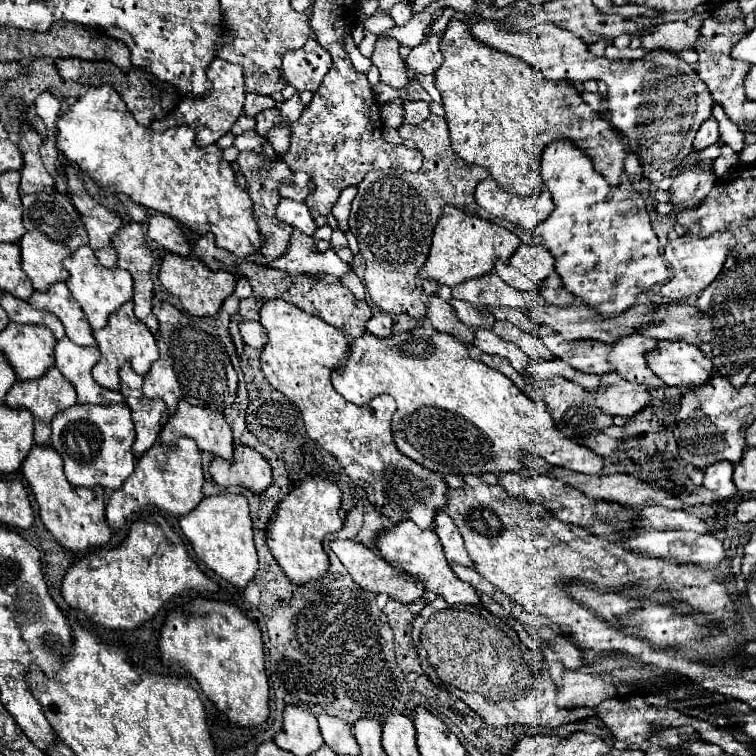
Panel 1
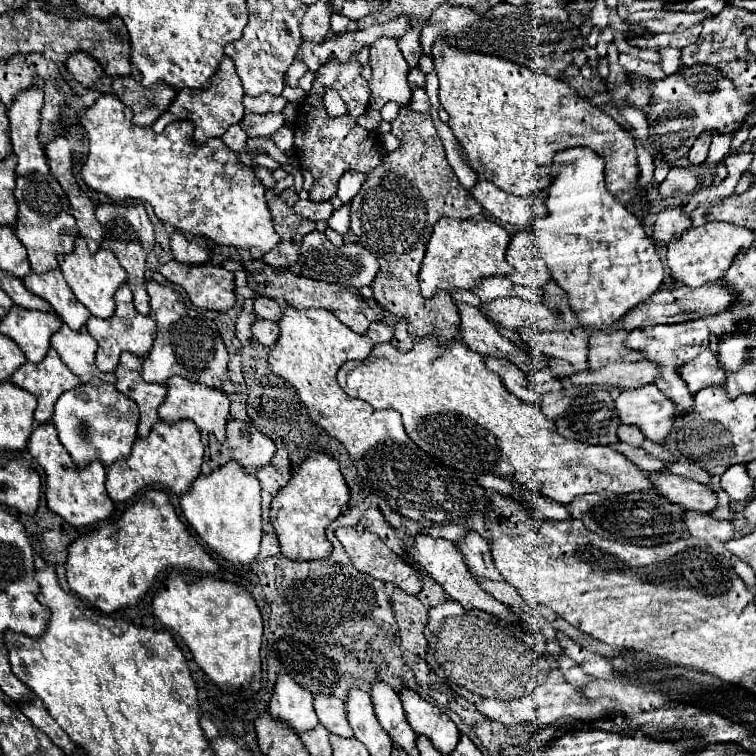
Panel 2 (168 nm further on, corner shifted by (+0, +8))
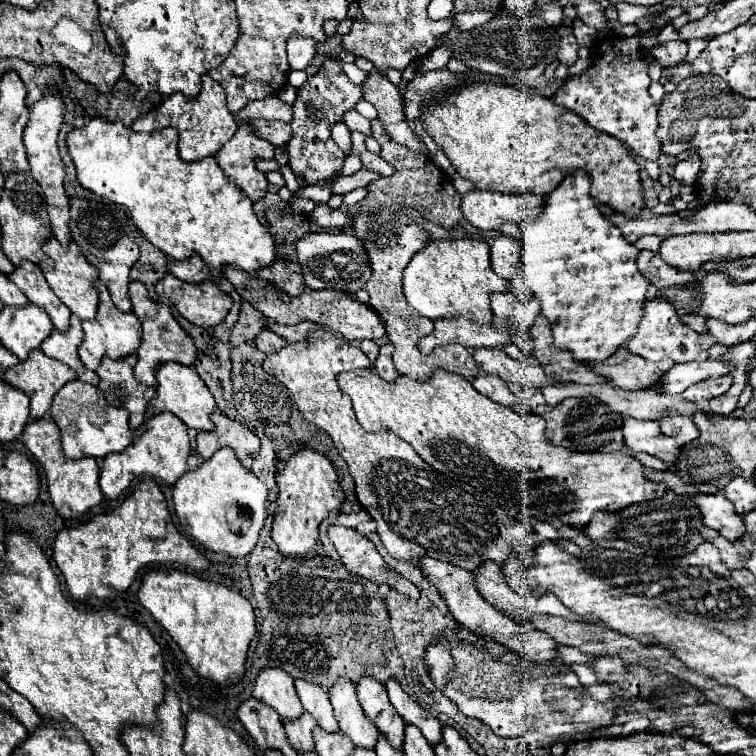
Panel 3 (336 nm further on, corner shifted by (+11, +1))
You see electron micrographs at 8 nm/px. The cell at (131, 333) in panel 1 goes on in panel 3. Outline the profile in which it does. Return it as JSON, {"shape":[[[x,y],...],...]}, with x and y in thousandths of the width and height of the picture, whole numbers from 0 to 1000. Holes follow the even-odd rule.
{"shape":[[[127,372],[124,374],[130,390],[132,390],[132,401],[130,401],[130,414],[122,425],[111,425],[108,433],[111,433],[111,454],[106,456],[103,467],[106,467],[106,475],[111,480],[114,488],[127,488],[132,483],[132,475],[135,472],[146,472],[146,475],[159,475],[164,470],[172,470],[172,467],[180,467],[183,456],[185,456],[185,425],[177,414],[164,414],[164,411],[156,411],[153,403],[148,401],[146,390],[143,390],[143,382]]]}

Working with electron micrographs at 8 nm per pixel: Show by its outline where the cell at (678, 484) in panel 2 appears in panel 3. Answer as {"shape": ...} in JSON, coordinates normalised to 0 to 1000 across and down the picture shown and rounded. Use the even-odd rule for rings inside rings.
{"shape":[[[926,652],[926,655],[918,655],[915,663],[921,665],[921,671],[926,671],[934,697],[947,700],[963,716],[976,716],[984,710],[987,705],[984,689],[955,652],[950,655]]]}

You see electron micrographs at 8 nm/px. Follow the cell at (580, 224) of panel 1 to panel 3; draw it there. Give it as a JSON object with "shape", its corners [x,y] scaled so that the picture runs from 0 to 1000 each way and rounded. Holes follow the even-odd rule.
{"shape":[[[772,226],[751,231],[722,263],[712,287],[701,287],[688,295],[690,300],[690,337],[688,356],[696,380],[714,396],[717,417],[730,435],[733,459],[757,467],[759,478],[780,480],[799,478],[825,454],[831,454],[844,435],[847,419],[852,419],[852,398],[857,385],[857,369],[852,369],[841,353],[844,329],[825,316],[817,300],[791,279],[780,261],[780,237]]]}

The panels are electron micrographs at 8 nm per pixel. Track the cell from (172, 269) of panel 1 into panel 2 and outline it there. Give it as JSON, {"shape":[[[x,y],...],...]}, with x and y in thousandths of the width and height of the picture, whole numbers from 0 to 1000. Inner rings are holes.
{"shape":[[[226,344],[210,352],[210,360],[226,373],[239,378],[255,405],[290,410],[298,413],[311,402],[311,373],[308,360],[292,352],[274,352],[274,349],[239,349]]]}

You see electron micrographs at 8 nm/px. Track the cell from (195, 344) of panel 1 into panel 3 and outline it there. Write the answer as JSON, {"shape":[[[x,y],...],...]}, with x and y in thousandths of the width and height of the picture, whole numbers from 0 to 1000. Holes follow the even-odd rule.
{"shape":[[[185,372],[172,374],[172,398],[175,398],[175,411],[188,427],[188,454],[183,459],[183,480],[177,483],[177,496],[185,507],[193,509],[206,509],[206,491],[212,483],[220,478],[235,478],[243,483],[257,483],[259,478],[259,456],[257,448],[235,430],[235,425],[228,419],[225,406],[209,403],[198,396],[193,380]]]}

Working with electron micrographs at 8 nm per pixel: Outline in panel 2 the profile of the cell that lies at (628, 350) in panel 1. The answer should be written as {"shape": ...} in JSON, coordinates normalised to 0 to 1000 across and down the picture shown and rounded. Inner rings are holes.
{"shape":[[[896,418],[896,421],[890,421],[888,429],[864,429],[864,431],[852,429],[837,437],[837,439],[832,439],[832,447],[827,450],[829,460],[845,463],[845,466],[853,468],[853,476],[872,481],[874,495],[869,497],[866,511],[872,511],[885,529],[890,529],[893,534],[901,534],[903,545],[911,545],[917,540],[917,524],[914,524],[914,519],[909,519],[909,508],[898,500],[896,487],[901,481],[917,476],[938,455],[938,437],[935,437],[933,426],[917,423],[911,431],[906,431],[903,426],[911,423],[911,421],[914,418]]]}

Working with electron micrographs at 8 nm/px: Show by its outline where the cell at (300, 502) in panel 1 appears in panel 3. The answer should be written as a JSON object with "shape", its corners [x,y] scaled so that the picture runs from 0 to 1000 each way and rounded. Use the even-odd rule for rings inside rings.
{"shape":[[[413,594],[392,597],[373,623],[365,628],[370,657],[368,657],[368,679],[360,694],[360,713],[365,716],[373,734],[381,737],[405,737],[413,739],[423,729],[421,694],[437,676],[450,673],[455,663],[455,652],[447,639],[447,628],[439,618],[439,610]]]}

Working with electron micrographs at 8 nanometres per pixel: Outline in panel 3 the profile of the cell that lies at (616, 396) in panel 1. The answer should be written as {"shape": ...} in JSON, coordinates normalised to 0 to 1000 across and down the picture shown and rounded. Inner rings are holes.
{"shape":[[[825,554],[823,573],[828,581],[828,589],[839,599],[857,599],[876,610],[894,612],[899,604],[899,589],[892,578],[881,578],[870,560],[862,557],[847,557],[847,554]]]}

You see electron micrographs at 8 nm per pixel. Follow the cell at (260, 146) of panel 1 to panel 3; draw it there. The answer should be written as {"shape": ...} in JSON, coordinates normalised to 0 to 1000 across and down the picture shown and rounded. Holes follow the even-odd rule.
{"shape":[[[381,218],[370,221],[370,229],[373,229],[373,234],[378,237],[378,247],[381,247],[386,255],[402,247],[402,237],[397,237],[394,231],[389,231],[389,229],[386,229],[386,224],[384,224]]]}

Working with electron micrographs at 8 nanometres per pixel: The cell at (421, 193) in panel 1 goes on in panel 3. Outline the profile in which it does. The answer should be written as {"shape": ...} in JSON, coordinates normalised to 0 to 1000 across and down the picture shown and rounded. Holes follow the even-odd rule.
{"shape":[[[500,157],[492,160],[492,179],[505,192],[503,208],[513,213],[524,226],[519,234],[505,234],[497,242],[489,242],[487,261],[476,266],[476,276],[471,282],[471,295],[466,306],[479,316],[489,345],[492,345],[492,366],[484,374],[484,385],[489,388],[489,406],[511,425],[511,440],[513,451],[521,459],[519,478],[524,483],[524,491],[540,501],[548,504],[566,504],[574,491],[585,488],[593,493],[603,493],[619,504],[630,501],[635,496],[635,485],[614,459],[593,456],[571,470],[556,470],[553,464],[553,448],[566,443],[574,433],[571,425],[561,422],[553,411],[548,411],[537,393],[532,390],[532,358],[537,356],[537,348],[548,340],[556,327],[563,324],[566,316],[561,316],[561,306],[550,306],[534,284],[524,284],[524,274],[550,274],[561,290],[571,290],[571,295],[585,300],[603,300],[603,295],[611,290],[608,279],[608,258],[601,250],[598,239],[587,237],[582,224],[566,210],[561,202],[545,202],[534,192],[526,192],[503,165]]]}

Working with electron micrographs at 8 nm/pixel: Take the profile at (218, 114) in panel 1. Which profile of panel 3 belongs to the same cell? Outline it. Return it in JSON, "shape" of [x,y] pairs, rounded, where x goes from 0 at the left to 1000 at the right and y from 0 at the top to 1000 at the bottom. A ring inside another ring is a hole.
{"shape":[[[270,99],[267,102],[267,120],[259,131],[250,131],[239,123],[230,123],[212,142],[201,144],[198,149],[183,155],[175,163],[177,173],[206,173],[206,171],[217,171],[217,168],[235,171],[238,210],[254,216],[254,213],[265,213],[270,208],[286,205],[291,200],[291,194],[312,176],[315,163],[299,142],[296,118],[291,115],[291,110],[286,110],[278,99]]]}

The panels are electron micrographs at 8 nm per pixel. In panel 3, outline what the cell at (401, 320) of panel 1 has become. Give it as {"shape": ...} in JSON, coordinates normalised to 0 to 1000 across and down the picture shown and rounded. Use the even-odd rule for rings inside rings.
{"shape":[[[511,454],[511,456],[503,459],[503,470],[500,470],[500,475],[495,478],[495,485],[497,485],[500,496],[503,496],[508,504],[519,507],[519,504],[526,501],[526,491],[524,491],[524,485],[521,485],[521,480],[519,480],[519,456],[516,456],[516,454]]]}

